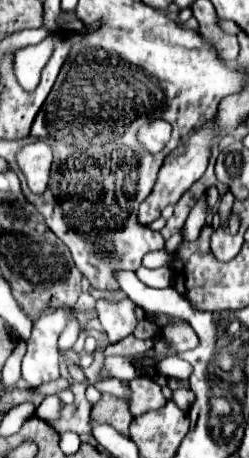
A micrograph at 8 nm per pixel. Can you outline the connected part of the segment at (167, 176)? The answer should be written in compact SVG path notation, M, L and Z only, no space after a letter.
M208 120L200 132L192 134L186 144L182 144L180 148L176 148L176 150L164 160L164 164L162 164L162 168L160 168L160 172L158 172L154 190L152 190L150 196L140 204L140 210L138 210L138 224L148 226L148 224L154 222L156 218L160 218L160 212L162 212L168 204L176 204L176 202L180 200L180 196L182 196L196 180L202 178L202 174L206 172L206 166L208 166L210 150L212 150L212 146L214 146L216 142L218 142L218 140L216 140L216 126L214 126L214 120Z

